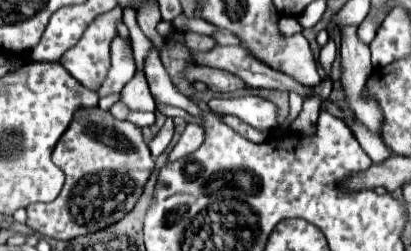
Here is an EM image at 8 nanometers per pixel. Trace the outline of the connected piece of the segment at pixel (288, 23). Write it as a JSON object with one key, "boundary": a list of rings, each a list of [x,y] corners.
{"boundary":[[[281,16],[281,20],[279,20],[279,28],[281,28],[283,34],[297,34],[297,32],[303,30],[301,24],[297,22],[297,18],[294,16]]]}

